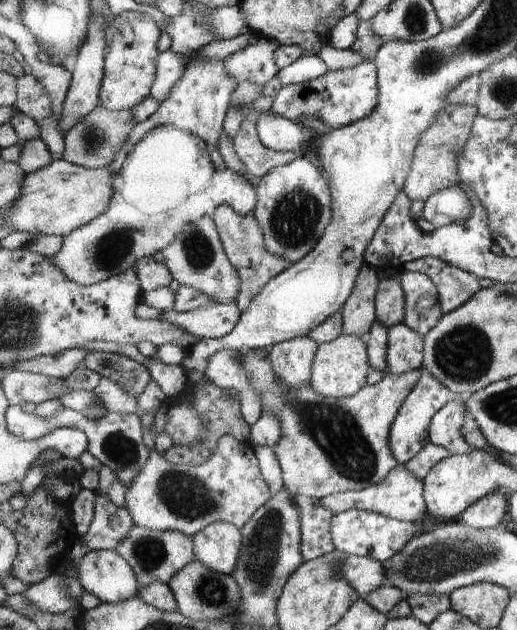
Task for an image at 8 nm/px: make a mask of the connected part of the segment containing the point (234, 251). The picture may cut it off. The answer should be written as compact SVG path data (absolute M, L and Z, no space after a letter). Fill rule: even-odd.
M221 205L213 215L213 221L217 226L221 243L225 248L225 253L233 267L239 271L241 277L241 289L239 289L239 297L237 297L237 305L245 313L251 301L269 285L269 281L273 281L277 275L281 275L283 271L287 271L291 267L291 261L287 261L285 257L273 255L267 245L265 245L265 233L255 217L255 213L251 215L241 215L230 205Z

